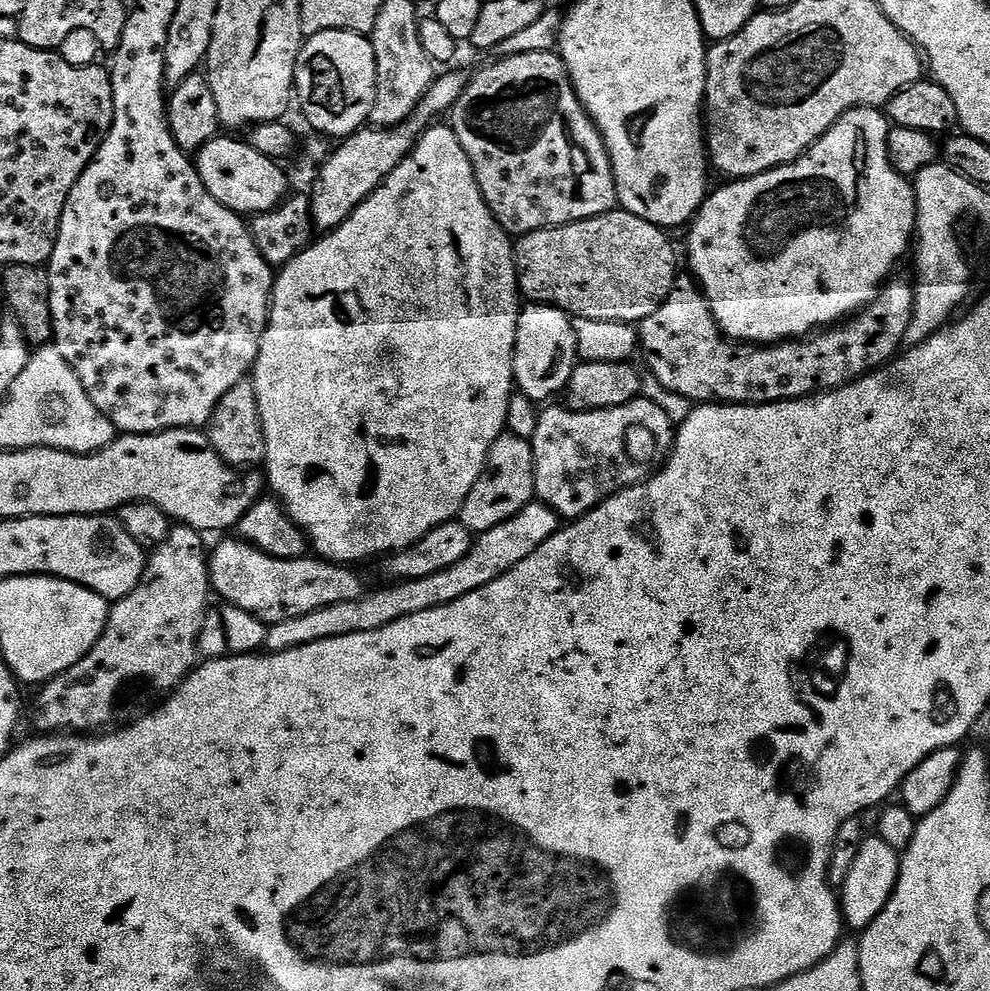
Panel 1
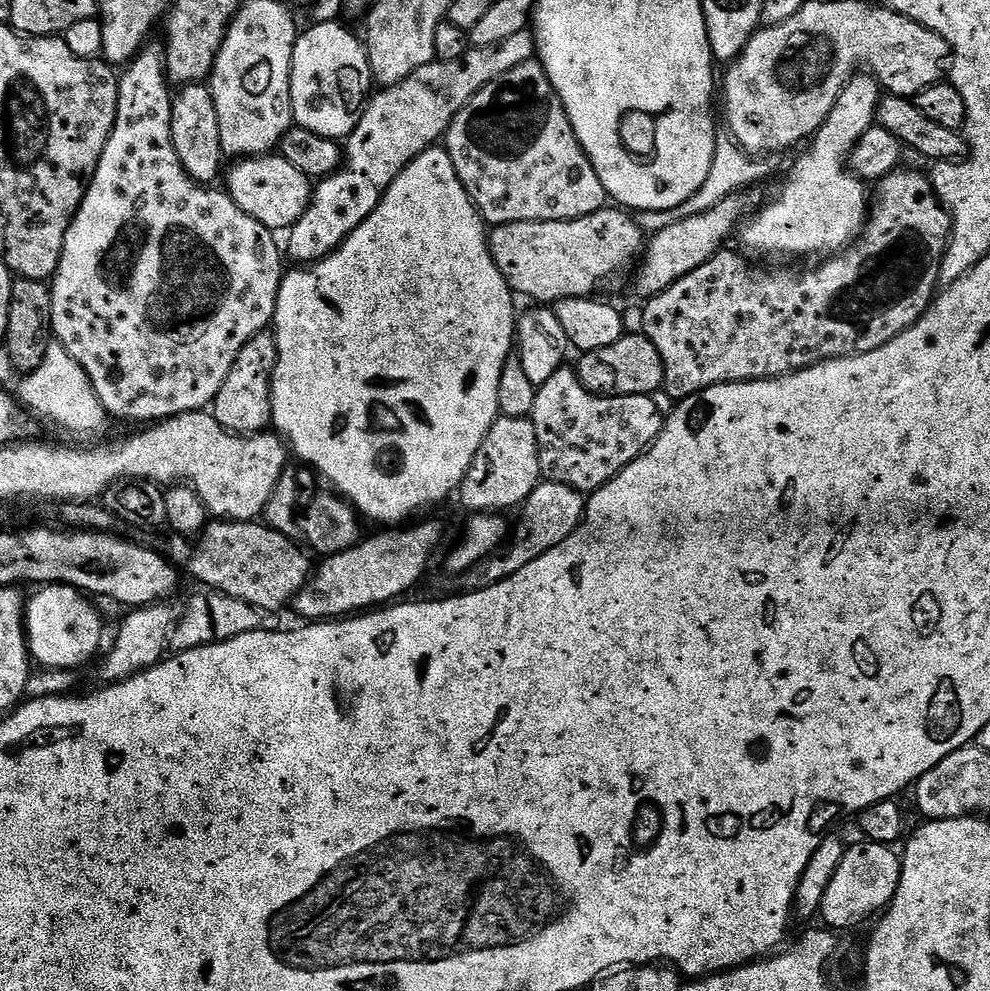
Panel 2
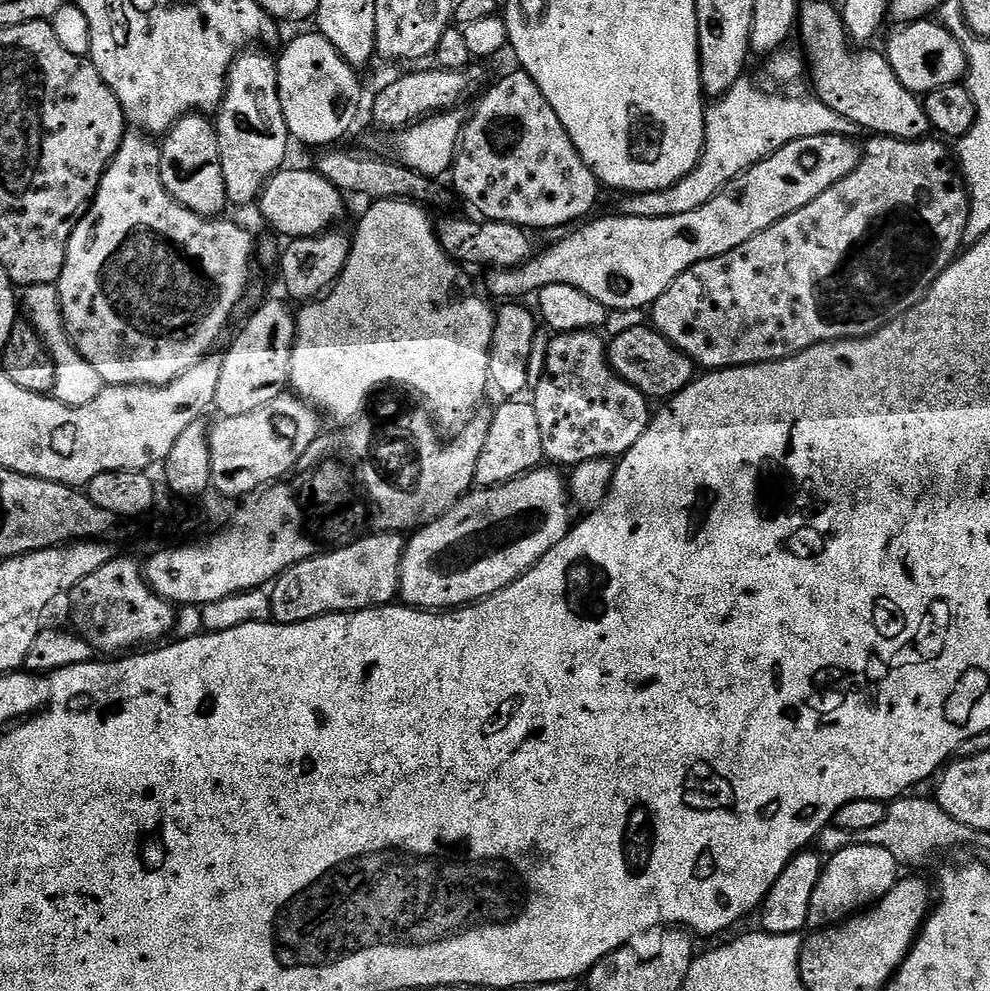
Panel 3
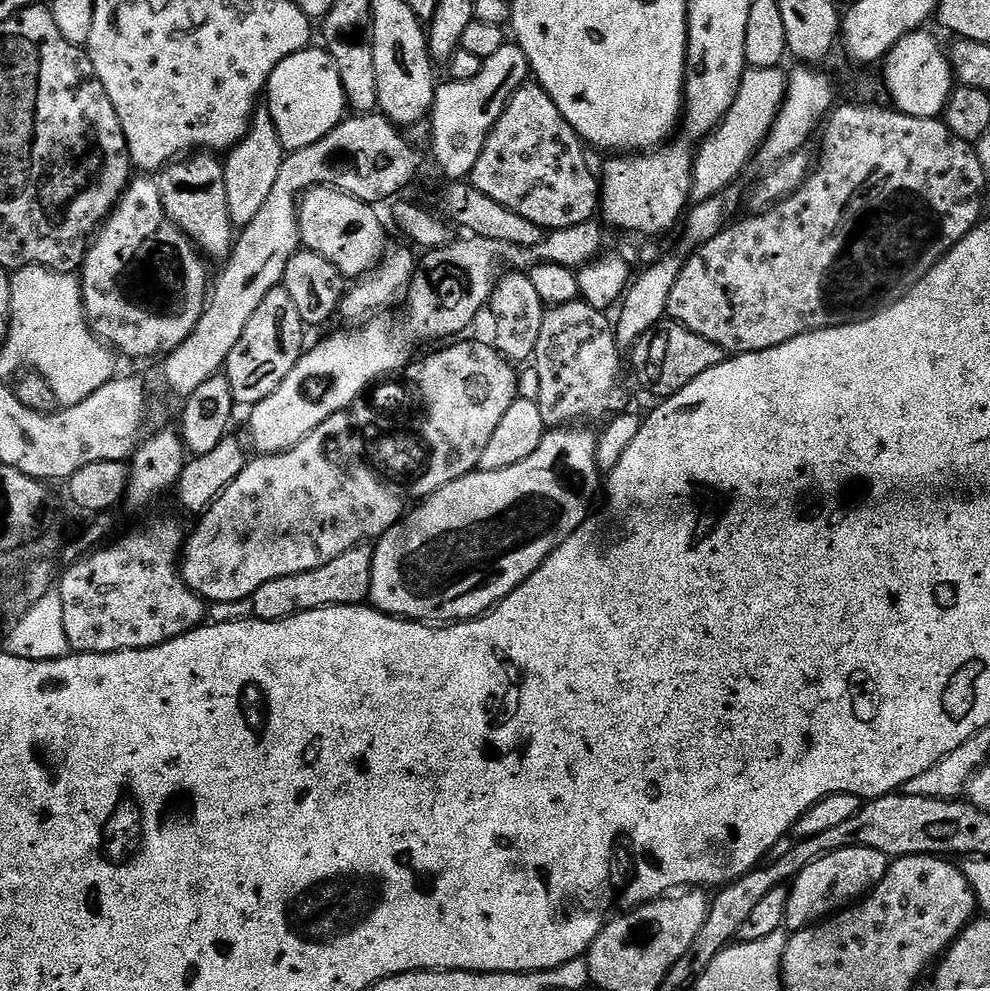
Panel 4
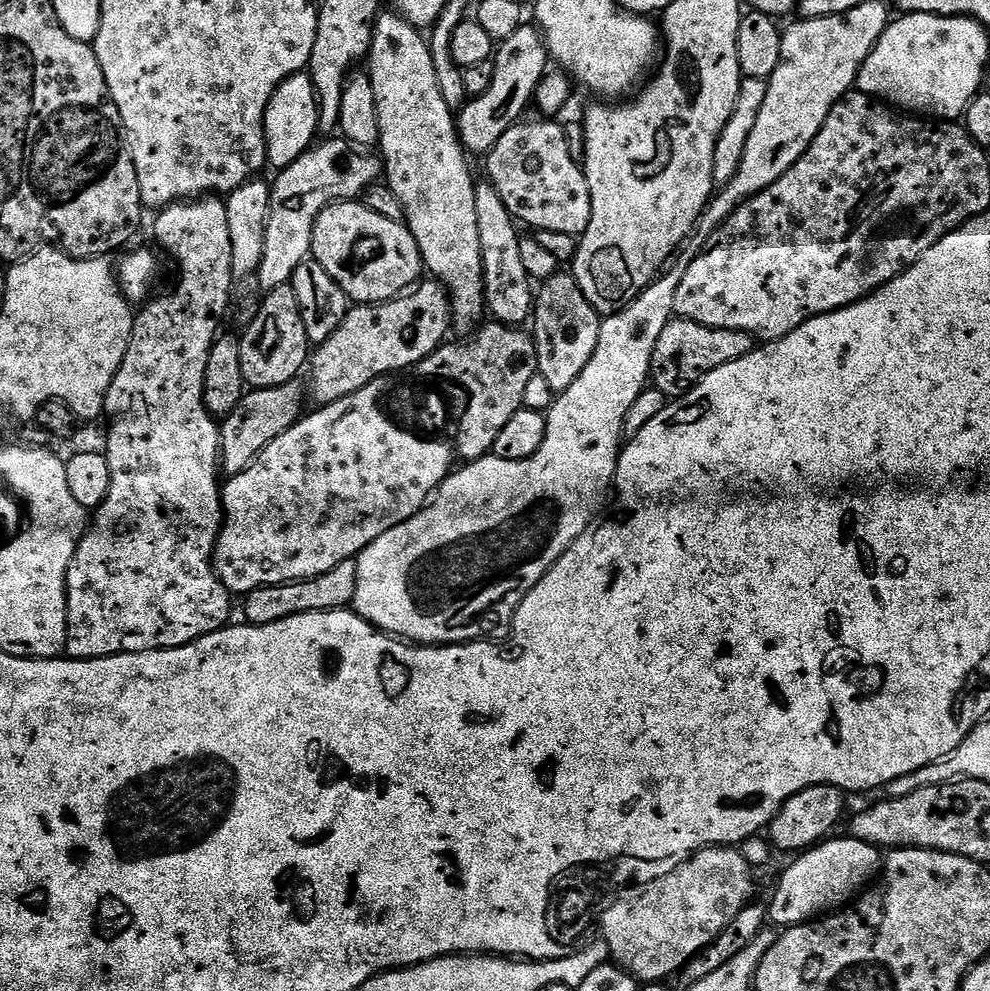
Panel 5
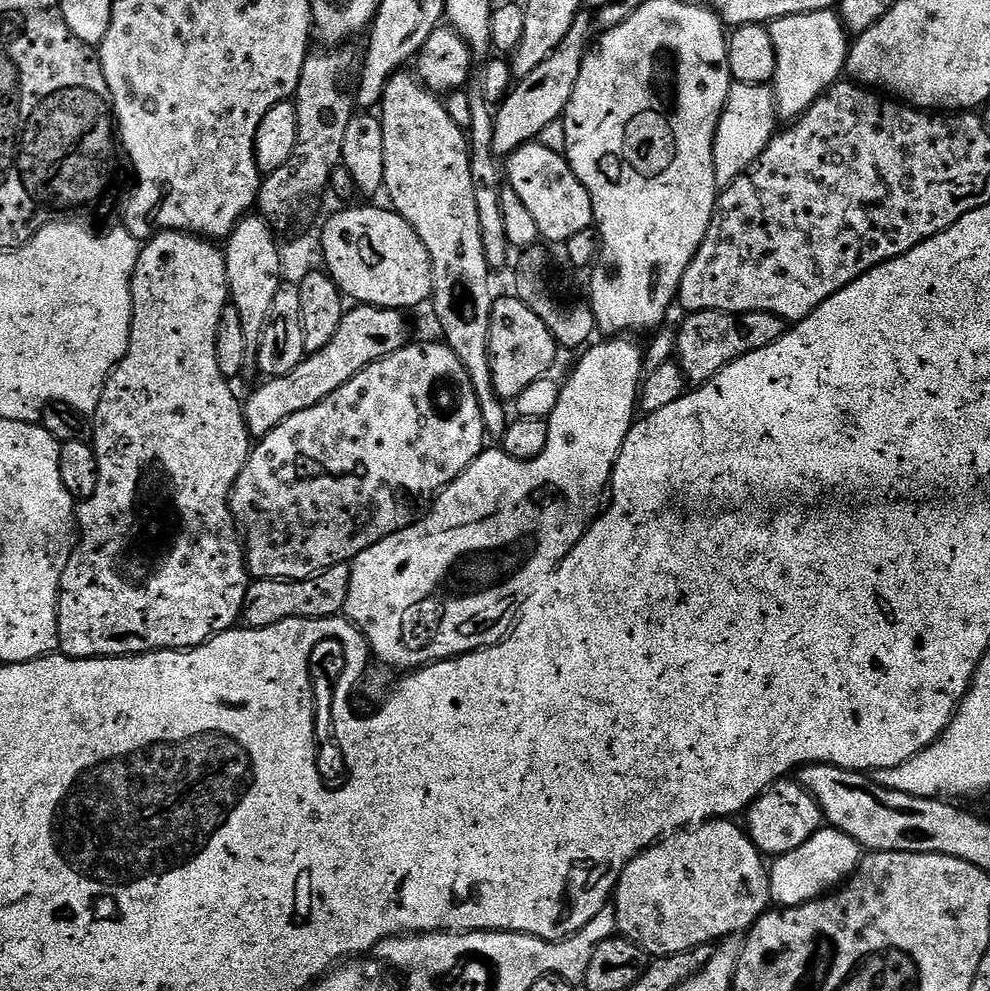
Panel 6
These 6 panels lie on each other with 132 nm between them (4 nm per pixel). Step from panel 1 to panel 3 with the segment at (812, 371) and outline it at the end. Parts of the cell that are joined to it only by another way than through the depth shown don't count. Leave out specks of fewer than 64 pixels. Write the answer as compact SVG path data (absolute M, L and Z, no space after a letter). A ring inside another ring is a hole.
M873 135L872 140L862 148L860 164L842 182L834 182L826 194L818 194L814 202L802 206L802 210L794 210L782 222L774 222L762 234L754 234L750 242L742 242L738 250L730 250L730 254L722 254L718 258L706 258L686 274L682 274L652 303L650 315L651 327L665 336L672 345L685 352L692 359L693 365L704 367L704 370L719 370L722 368L741 368L751 364L769 364L775 360L785 360L797 352L816 344L831 344L837 340L862 340L866 336L873 336L881 332L887 324L891 324L899 316L905 316L934 286L934 282L951 266L953 260L960 255L962 245L965 243L964 231L970 218L972 199L968 196L968 185L964 183L963 175L957 161L948 153L948 148L939 139L925 138L923 140L899 140L893 136Z

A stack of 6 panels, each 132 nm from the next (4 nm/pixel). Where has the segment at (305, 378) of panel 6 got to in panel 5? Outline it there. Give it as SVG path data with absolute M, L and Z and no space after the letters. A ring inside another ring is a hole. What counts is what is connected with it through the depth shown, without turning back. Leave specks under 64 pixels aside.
M299 379L289 384L274 386L273 388L254 388L245 391L242 402L234 406L230 415L223 417L220 424L220 462L225 477L231 478L249 468L262 449L278 434L290 430L302 415L300 407L306 400L306 388L300 385Z

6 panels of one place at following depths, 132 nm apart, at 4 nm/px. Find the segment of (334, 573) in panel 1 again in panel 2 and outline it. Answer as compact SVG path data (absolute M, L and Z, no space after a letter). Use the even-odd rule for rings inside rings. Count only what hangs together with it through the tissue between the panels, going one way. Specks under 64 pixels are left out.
M213 519L205 524L204 531L193 544L196 545L188 556L188 568L198 583L205 584L213 593L241 599L262 612L279 613L287 604L289 607L314 571L313 561L308 561L309 553L293 537L275 532L264 522Z

